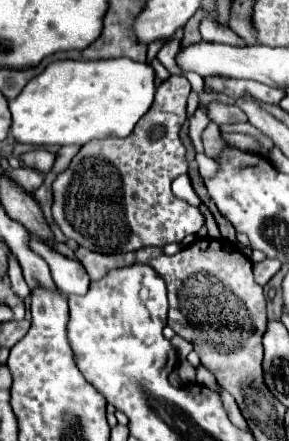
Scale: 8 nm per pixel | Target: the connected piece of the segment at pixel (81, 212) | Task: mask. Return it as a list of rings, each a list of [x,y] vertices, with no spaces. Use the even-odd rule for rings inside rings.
[[[170,75],[170,79],[156,89],[148,115],[136,123],[132,135],[126,139],[86,143],[68,169],[54,179],[52,215],[54,223],[68,239],[96,253],[128,253],[142,247],[180,243],[186,235],[196,235],[204,225],[202,213],[198,207],[176,199],[170,189],[172,179],[188,171],[186,149],[178,137],[186,121],[188,93],[188,79]],[[154,125],[166,127],[166,135],[158,141],[148,137]]]

